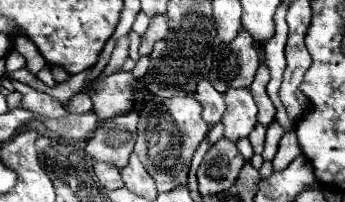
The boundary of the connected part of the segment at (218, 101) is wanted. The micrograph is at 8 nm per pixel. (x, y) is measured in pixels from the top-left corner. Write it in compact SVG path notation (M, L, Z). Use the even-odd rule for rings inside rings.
M200 80L196 92L194 92L194 98L202 104L202 118L212 126L216 124L222 114L224 114L224 98L220 92L214 90L214 86L208 82L208 80Z

